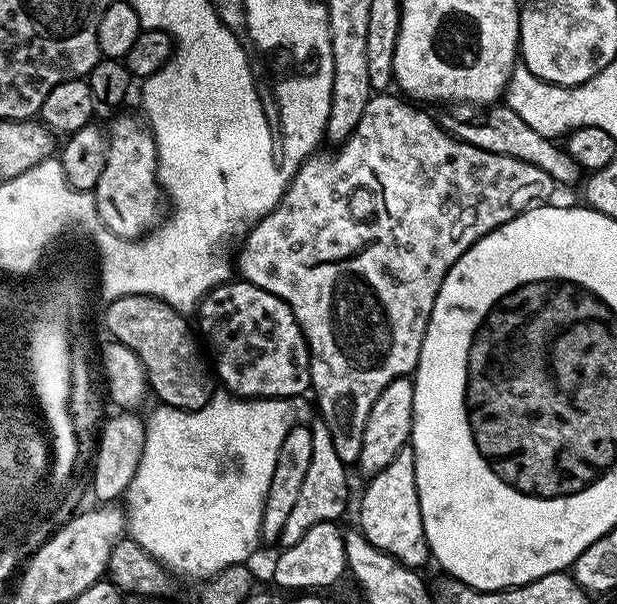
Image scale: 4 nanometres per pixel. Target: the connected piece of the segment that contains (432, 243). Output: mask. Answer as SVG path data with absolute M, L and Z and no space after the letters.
M372 95L370 102L365 106L361 122L357 122L351 136L334 149L335 153L320 151L307 157L307 161L291 179L281 202L268 216L252 223L242 241L244 244L239 248L238 275L261 290L269 290L269 294L277 294L277 298L281 298L293 310L303 331L303 337L307 339L307 349L311 352L311 388L313 393L315 392L318 415L319 412L323 415L323 420L316 419L310 425L313 434L313 455L309 461L309 470L305 474L305 483L301 486L301 494L297 494L297 503L289 513L289 518L285 518L285 526L279 535L278 543L283 548L293 546L293 542L297 542L301 534L309 530L309 526L317 526L317 522L338 521L339 515L346 510L347 468L343 465L343 460L358 461L361 454L361 434L365 434L365 418L369 418L369 410L373 410L377 394L381 394L381 390L385 390L389 382L402 376L411 376L418 368L421 346L427 333L429 318L433 314L433 302L437 302L441 282L445 282L445 274L449 274L457 258L461 258L461 254L468 252L482 236L488 236L494 228L500 228L502 224L517 218L522 212L528 212L530 208L546 205L550 201L547 199L557 191L555 180L549 178L545 170L537 170L537 166L529 162L493 154L489 150L466 144L463 140L456 140L450 132L441 127L436 117L434 120L429 113L419 109L422 107L398 95L391 95Z

